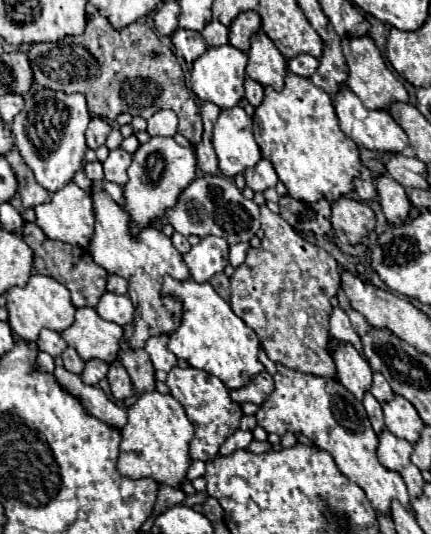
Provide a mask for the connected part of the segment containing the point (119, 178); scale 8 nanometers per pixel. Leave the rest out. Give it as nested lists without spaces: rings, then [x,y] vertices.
[[[122,147],[110,151],[108,159],[104,161],[104,175],[108,181],[112,183],[118,183],[118,185],[124,185],[128,181],[128,175],[126,175],[126,169],[132,161],[132,155],[128,151],[124,151]]]

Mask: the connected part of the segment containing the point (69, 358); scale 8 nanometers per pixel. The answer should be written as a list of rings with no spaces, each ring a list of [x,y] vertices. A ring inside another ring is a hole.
[[[66,349],[64,353],[62,353],[62,359],[64,359],[64,367],[68,369],[68,371],[72,371],[72,373],[82,373],[82,369],[84,369],[84,361],[80,359],[80,355],[74,351],[74,349]]]

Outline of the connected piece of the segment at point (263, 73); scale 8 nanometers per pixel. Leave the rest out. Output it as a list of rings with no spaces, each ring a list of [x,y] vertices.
[[[258,31],[252,35],[250,41],[250,51],[248,51],[248,65],[246,65],[246,75],[260,85],[270,85],[276,91],[284,87],[284,77],[286,77],[286,59],[280,55],[272,39],[264,33]]]

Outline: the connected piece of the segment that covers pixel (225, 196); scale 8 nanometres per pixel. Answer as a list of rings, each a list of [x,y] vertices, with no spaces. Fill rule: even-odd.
[[[204,175],[200,179],[194,179],[180,193],[178,203],[172,209],[166,209],[166,219],[174,227],[174,231],[186,237],[216,235],[226,239],[230,245],[240,241],[250,241],[260,229],[260,213],[258,213],[258,205],[250,201],[252,197],[254,197],[252,189],[244,187],[240,193],[240,189],[234,185],[232,179],[220,177],[220,175]]]

